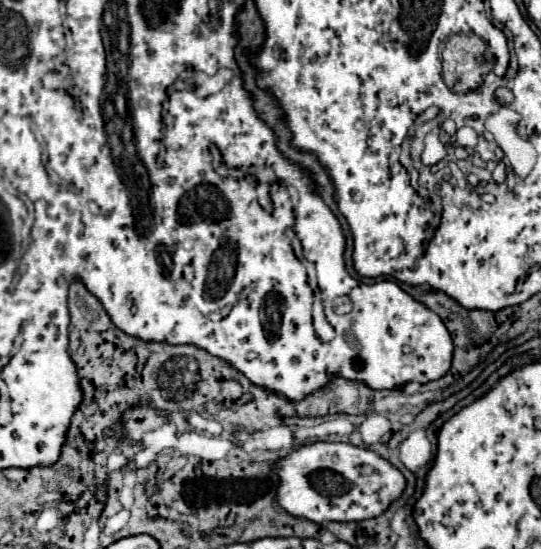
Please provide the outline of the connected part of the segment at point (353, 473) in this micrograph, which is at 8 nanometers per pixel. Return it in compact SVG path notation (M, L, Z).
M317 441L313 445L303 445L279 461L277 473L281 479L277 489L279 507L315 523L365 521L379 517L401 497L407 485L403 473L387 459L351 443Z

